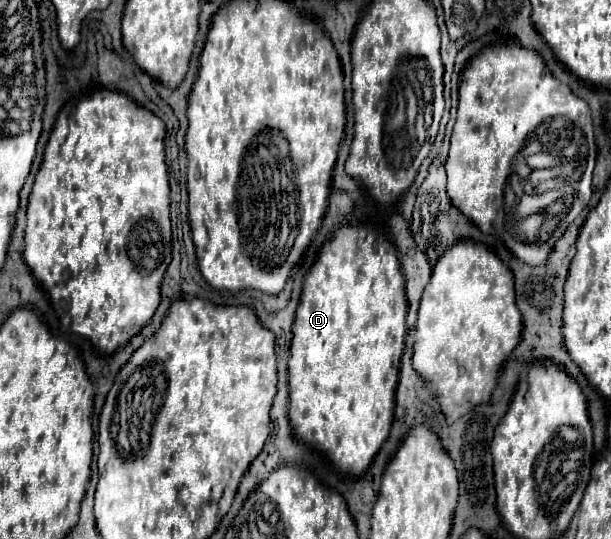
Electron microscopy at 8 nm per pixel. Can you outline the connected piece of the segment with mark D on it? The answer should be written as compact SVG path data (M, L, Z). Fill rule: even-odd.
M343 226L343 228L335 230L335 236L321 248L319 258L315 260L313 268L305 276L301 304L297 308L297 316L293 322L293 340L291 340L291 358L289 358L289 422L299 440L303 440L305 444L327 454L327 458L333 462L333 466L343 474L363 478L367 468L373 462L373 456L379 452L381 444L389 436L389 430L393 424L393 412L395 412L395 388L397 388L397 380L399 380L399 360L403 354L405 338L407 338L405 318L407 318L405 280L403 280L403 272L401 272L401 264L399 264L395 246L387 240L385 234L377 234L375 230L369 230L363 226Z

